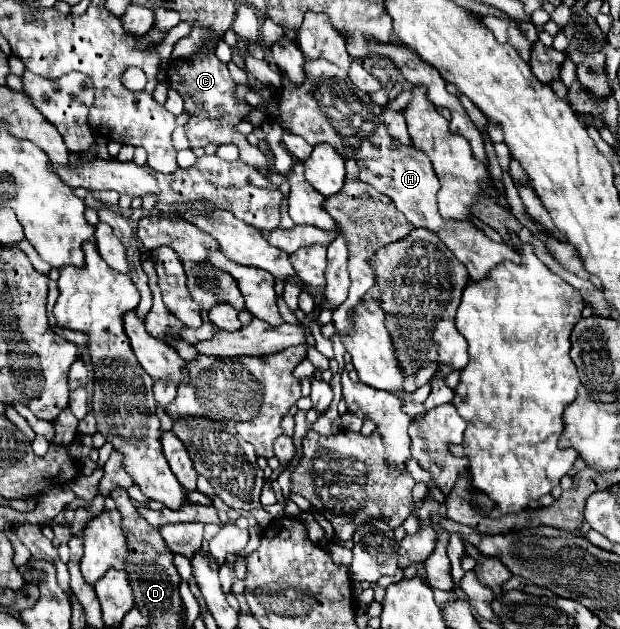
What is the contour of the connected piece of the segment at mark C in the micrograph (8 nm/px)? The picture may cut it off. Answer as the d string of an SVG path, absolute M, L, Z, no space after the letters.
M214 50L200 54L194 52L188 58L182 60L172 60L172 64L168 66L168 84L172 90L176 90L182 100L184 100L184 110L190 114L188 124L184 126L184 132L190 140L190 146L208 146L208 144L236 144L240 150L240 158L254 168L268 168L268 160L264 156L264 152L260 152L260 148L250 146L246 136L234 132L234 124L242 122L252 110L256 110L256 106L250 106L248 102L236 98L234 94L234 80L230 78L228 66L224 62L220 62L214 54Z

